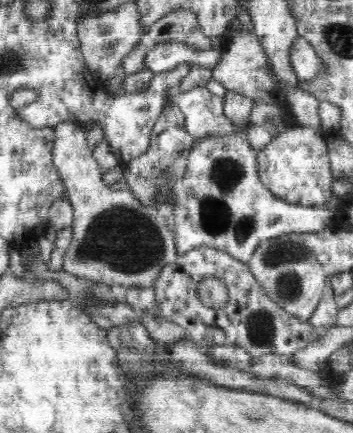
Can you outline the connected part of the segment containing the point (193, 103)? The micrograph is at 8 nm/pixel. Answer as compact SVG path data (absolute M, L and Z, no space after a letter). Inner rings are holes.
M204 86L172 92L168 99L182 111L186 128L196 139L208 135L226 136L239 131L240 126L230 122L223 113L223 97L210 93Z

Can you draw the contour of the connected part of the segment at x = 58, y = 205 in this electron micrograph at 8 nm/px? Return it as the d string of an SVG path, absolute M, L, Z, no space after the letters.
M61 122L53 127L56 140L53 146L53 165L59 172L63 185L68 191L69 198L58 198L48 210L49 226L62 230L70 226L73 232L72 242L64 256L63 270L75 274L79 278L90 279L95 283L105 285L120 284L120 286L151 286L160 276L162 268L176 262L180 254L176 250L176 240L169 228L169 221L160 215L156 208L143 204L137 196L128 190L109 188L101 178L102 172L109 171L121 165L120 160L110 150L106 139L94 146L94 150L86 141L87 131L91 126L79 126L76 123Z

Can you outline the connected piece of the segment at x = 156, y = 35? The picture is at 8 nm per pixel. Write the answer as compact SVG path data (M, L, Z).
M177 11L154 22L144 33L141 49L148 50L155 44L164 42L179 42L198 50L212 50L210 37L204 35L199 27L199 21L189 11Z

